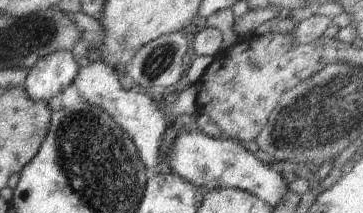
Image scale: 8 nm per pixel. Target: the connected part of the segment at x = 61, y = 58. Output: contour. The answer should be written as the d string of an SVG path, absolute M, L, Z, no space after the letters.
M71 51L51 52L28 71L24 82L26 93L35 101L51 100L73 84L79 68Z

